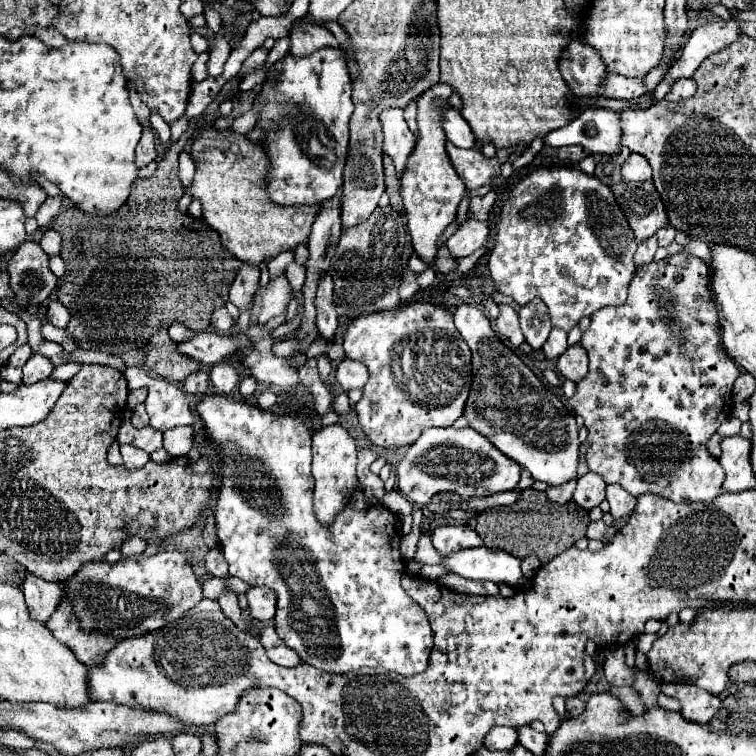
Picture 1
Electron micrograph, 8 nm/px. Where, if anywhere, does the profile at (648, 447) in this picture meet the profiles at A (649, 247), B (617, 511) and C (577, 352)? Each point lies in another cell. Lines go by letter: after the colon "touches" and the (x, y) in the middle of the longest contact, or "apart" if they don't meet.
A: touches (644, 264)
B: touches (623, 488)
C: touches (587, 361)

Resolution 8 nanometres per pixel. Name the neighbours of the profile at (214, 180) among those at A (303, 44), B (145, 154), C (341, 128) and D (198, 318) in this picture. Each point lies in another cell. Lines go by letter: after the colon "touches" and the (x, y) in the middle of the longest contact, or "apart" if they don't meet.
A: apart
B: apart
C: touches (266, 185)
D: touches (221, 240)

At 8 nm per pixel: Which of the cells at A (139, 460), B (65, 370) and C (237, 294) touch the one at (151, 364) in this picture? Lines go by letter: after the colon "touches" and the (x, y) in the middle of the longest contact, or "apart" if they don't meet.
A: apart
B: apart
C: apart

